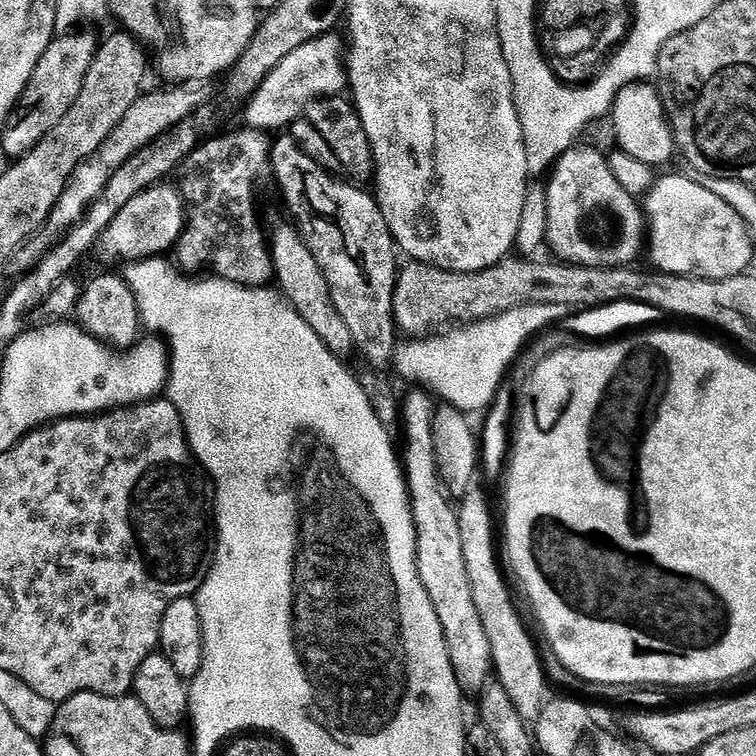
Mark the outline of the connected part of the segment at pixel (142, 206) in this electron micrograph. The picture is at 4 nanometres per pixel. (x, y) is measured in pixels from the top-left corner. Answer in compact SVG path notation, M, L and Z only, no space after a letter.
M161 182L142 190L138 198L130 198L122 210L118 210L118 218L106 226L102 237L102 248L123 262L150 260L163 257L175 249L184 233L186 223L186 205L179 187L171 188L171 183Z

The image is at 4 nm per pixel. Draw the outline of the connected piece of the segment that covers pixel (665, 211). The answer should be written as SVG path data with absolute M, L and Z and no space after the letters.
M664 176L653 183L651 190L642 200L642 211L646 217L646 256L652 259L651 267L658 272L665 272L671 276L699 276L702 280L725 280L731 276L743 276L749 271L748 268L752 264L752 240L753 233L749 232L746 222L742 222L742 218L738 214L738 210L734 210L734 206L730 206L726 202L722 202L722 198L718 198L718 194L710 194L710 190L706 190L706 186L700 184L699 179L691 180L688 176Z

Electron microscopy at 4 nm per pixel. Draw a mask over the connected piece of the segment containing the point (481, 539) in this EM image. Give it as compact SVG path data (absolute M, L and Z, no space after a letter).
M479 490L468 492L459 501L458 515L462 554L466 558L466 574L470 578L474 606L478 606L478 618L482 618L482 626L486 626L486 638L490 638L495 679L500 681L506 694L510 694L510 702L514 704L520 717L525 722L535 722L546 703L544 667L540 661L537 641L528 637L528 632L524 629L515 606L512 605L508 584L500 573L500 564L496 561L496 548L492 545L492 512L488 509L487 498Z

